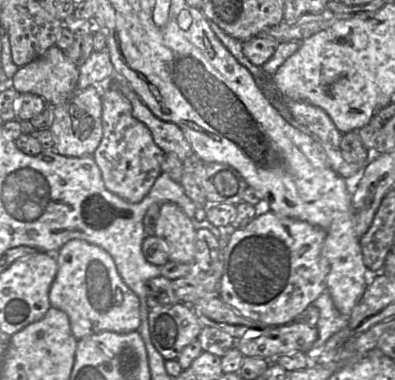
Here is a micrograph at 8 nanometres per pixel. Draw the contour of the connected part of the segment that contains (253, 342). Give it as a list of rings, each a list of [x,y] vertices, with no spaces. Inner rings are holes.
[[[301,322],[267,328],[258,337],[235,340],[236,347],[244,357],[274,359],[282,354],[308,352],[318,339],[315,326]]]

